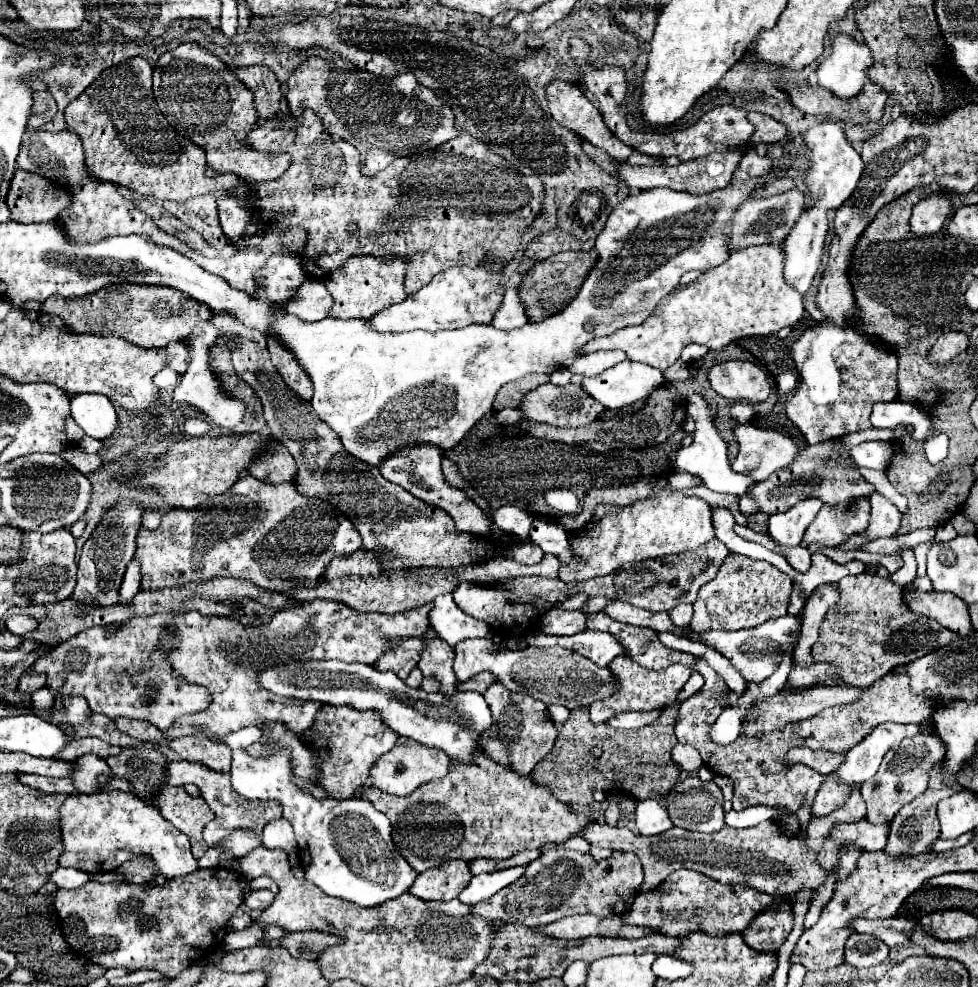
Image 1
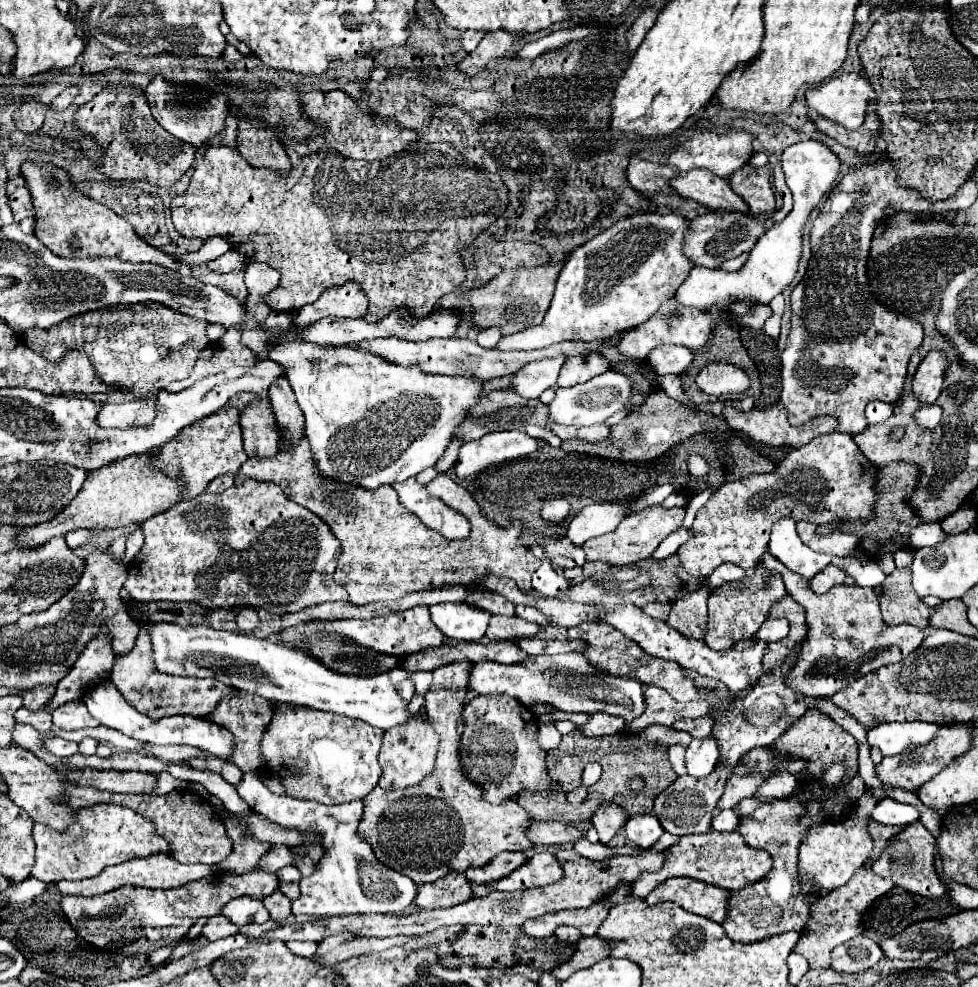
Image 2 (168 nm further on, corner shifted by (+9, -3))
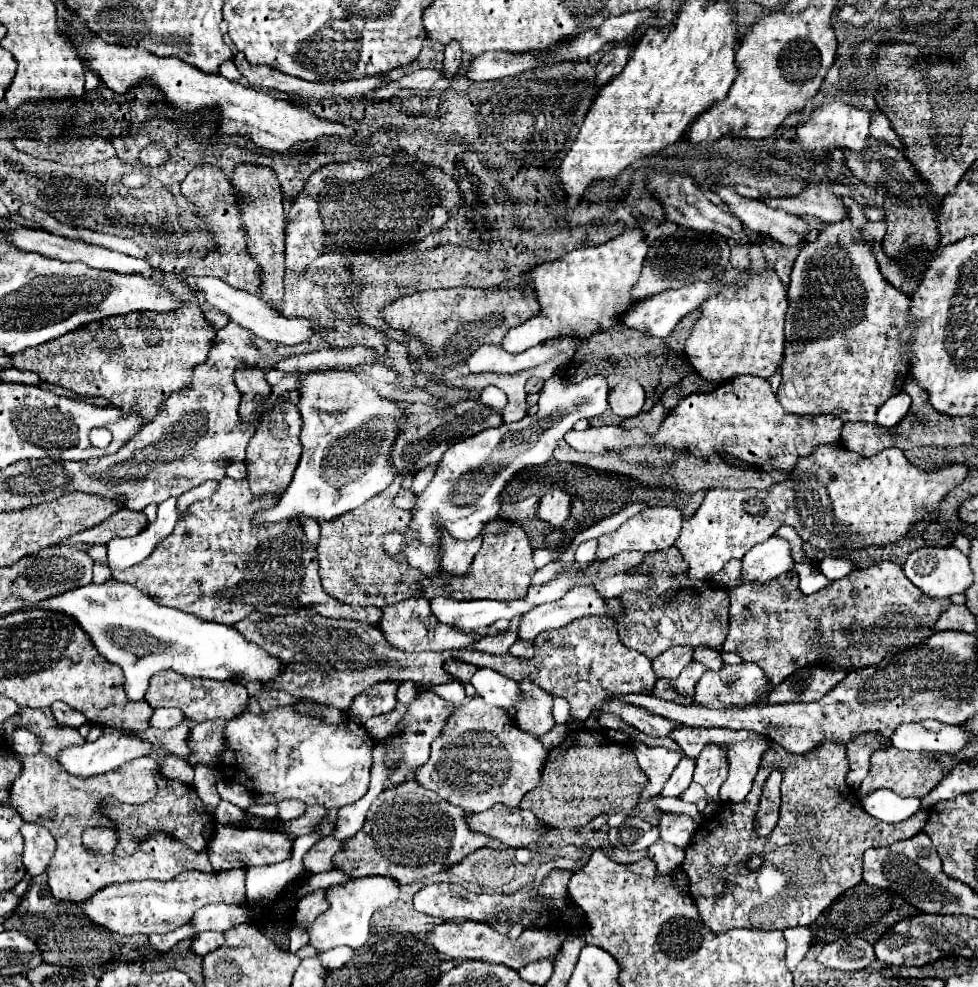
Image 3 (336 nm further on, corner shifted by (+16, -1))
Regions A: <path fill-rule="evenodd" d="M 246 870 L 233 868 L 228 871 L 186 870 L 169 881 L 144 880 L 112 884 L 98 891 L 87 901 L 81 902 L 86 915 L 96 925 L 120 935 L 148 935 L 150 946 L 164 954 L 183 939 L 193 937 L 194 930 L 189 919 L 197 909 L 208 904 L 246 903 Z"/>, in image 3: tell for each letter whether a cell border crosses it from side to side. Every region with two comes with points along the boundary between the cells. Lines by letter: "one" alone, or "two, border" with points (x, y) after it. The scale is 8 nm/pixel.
A: two, border (188, 925), (183, 924), (168, 932), (152, 933), (149, 936)

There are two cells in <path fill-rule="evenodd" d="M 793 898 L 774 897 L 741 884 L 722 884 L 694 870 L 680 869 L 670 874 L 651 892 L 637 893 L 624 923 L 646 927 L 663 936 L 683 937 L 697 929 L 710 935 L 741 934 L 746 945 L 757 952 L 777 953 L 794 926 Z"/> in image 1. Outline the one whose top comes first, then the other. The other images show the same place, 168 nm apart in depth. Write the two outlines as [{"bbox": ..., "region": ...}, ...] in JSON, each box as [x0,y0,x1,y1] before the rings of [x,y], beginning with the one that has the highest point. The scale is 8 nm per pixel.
[{"bbox":[623,868,775,937],"region":[[[682,868],[670,874],[651,892],[637,893],[623,920],[627,925],[646,927],[663,936],[683,937],[697,929],[710,935],[741,934],[745,926],[775,900],[764,892],[750,889],[750,886],[722,884],[704,874]]]},{"bbox":[741,898,794,953],"region":[[[777,898],[772,905],[745,926],[741,933],[746,945],[757,952],[777,953],[794,926],[793,898]]]}]

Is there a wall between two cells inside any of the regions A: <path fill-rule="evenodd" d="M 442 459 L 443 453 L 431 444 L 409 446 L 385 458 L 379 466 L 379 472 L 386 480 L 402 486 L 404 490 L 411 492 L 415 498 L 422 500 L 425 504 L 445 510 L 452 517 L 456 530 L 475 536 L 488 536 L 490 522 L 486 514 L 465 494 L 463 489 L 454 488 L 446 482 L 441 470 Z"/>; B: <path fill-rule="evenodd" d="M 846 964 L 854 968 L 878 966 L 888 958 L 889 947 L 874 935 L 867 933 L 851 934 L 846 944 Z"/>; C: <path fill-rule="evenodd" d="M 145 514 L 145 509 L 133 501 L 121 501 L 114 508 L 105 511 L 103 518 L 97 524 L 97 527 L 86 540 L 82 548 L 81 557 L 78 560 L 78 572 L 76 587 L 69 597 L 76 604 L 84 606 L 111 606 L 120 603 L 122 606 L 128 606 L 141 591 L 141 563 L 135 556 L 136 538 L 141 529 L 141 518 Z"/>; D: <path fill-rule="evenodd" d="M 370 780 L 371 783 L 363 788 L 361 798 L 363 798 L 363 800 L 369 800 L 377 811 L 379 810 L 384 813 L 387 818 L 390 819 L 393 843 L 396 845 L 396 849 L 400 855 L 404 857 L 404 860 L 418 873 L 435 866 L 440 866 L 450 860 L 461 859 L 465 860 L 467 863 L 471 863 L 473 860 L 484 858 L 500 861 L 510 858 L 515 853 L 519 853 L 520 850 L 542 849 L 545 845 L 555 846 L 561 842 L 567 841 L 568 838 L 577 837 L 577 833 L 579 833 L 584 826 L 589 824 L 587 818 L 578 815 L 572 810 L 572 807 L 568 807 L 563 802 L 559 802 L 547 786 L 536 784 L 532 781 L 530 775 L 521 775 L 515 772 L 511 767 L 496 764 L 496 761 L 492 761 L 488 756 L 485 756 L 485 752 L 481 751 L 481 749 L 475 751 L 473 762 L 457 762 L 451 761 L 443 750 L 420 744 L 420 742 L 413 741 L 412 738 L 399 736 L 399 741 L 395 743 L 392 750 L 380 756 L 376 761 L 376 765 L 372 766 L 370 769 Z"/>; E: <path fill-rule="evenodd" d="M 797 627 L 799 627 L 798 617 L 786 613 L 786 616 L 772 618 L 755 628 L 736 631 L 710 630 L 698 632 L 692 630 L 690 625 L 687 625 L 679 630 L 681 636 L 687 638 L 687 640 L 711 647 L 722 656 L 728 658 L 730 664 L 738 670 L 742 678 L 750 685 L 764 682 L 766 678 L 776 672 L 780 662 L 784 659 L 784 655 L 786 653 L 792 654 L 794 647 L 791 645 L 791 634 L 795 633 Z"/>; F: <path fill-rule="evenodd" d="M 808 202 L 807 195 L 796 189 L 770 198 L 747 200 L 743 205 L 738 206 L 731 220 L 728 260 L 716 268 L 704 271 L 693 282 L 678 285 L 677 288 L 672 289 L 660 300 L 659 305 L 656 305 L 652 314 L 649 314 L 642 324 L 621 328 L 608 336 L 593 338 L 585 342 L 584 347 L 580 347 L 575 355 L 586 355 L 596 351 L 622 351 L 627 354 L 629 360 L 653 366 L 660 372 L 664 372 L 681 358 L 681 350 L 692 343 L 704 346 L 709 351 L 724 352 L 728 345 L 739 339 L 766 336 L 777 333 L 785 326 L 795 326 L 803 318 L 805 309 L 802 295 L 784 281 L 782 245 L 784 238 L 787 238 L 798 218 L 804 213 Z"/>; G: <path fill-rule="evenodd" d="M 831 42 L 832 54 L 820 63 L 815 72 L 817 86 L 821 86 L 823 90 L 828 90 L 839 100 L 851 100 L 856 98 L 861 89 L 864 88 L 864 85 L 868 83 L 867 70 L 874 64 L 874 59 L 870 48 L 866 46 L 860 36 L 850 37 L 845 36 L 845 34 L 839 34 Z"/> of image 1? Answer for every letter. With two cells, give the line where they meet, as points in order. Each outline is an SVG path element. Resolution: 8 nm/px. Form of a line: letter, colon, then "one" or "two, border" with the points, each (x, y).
A: one
B: one
C: two, border (134, 554), (125, 566), (119, 585), (118, 602)
D: two, border (451, 761), (444, 777), (426, 781), (406, 795), (394, 795), (375, 785), (369, 784)
E: one
F: two, border (781, 246), (779, 244), (763, 243), (749, 245), (730, 253)
G: one

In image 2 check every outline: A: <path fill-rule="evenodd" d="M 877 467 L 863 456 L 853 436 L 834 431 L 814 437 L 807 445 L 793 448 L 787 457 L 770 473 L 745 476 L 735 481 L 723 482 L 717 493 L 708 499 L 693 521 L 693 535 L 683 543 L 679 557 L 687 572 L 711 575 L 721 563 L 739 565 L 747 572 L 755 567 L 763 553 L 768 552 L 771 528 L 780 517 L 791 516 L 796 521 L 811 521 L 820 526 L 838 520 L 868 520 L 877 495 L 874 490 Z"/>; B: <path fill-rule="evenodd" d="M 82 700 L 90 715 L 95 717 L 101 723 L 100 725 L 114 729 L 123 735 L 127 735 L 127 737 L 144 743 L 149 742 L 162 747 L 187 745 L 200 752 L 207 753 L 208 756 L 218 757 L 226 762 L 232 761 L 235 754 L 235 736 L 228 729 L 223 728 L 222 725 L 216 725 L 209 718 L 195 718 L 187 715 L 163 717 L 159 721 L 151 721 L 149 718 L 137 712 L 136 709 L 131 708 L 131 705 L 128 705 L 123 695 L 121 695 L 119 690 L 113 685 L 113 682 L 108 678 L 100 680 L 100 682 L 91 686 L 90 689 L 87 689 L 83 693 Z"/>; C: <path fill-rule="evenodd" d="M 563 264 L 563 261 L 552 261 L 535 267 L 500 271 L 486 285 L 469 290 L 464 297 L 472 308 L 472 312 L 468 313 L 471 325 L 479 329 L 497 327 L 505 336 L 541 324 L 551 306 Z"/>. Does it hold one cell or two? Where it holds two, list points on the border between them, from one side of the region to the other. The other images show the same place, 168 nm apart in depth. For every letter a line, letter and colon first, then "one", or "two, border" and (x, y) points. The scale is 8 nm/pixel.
A: one
B: one
C: one

